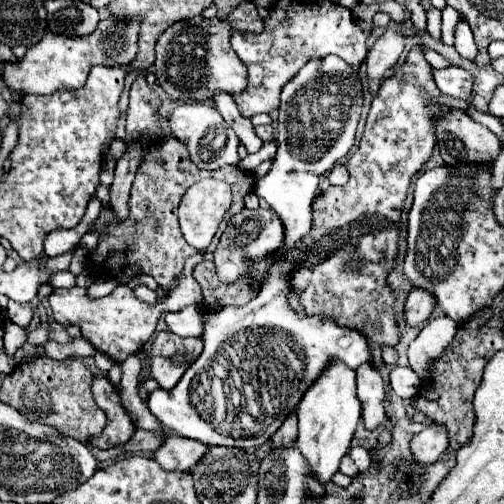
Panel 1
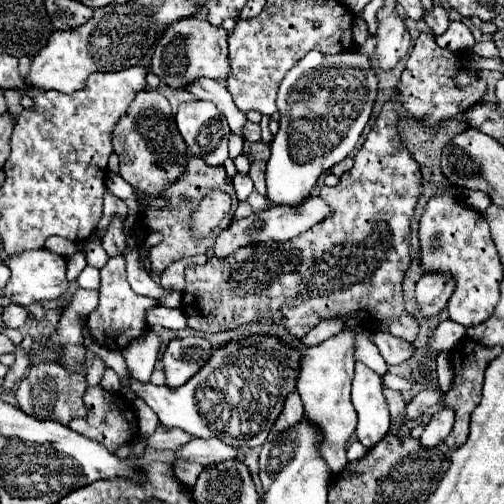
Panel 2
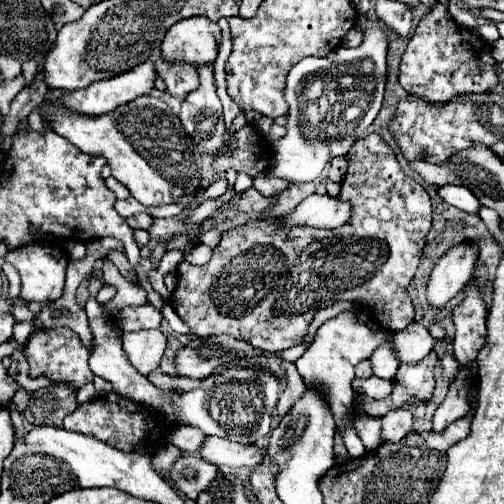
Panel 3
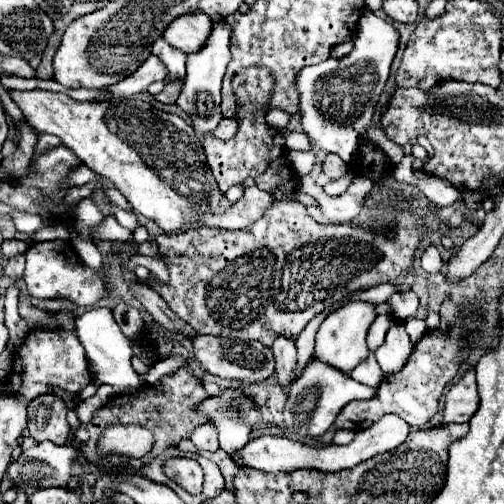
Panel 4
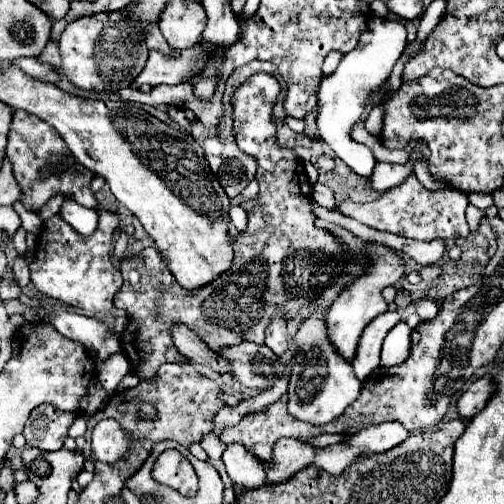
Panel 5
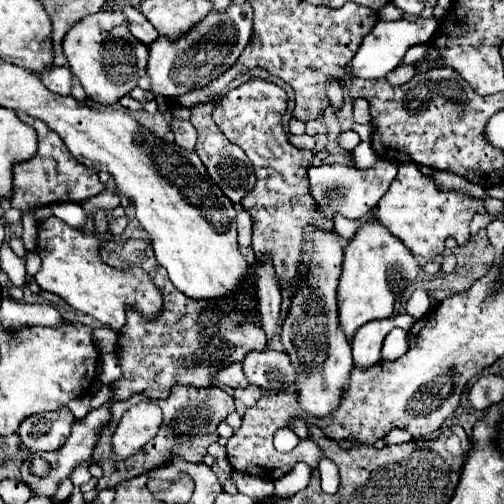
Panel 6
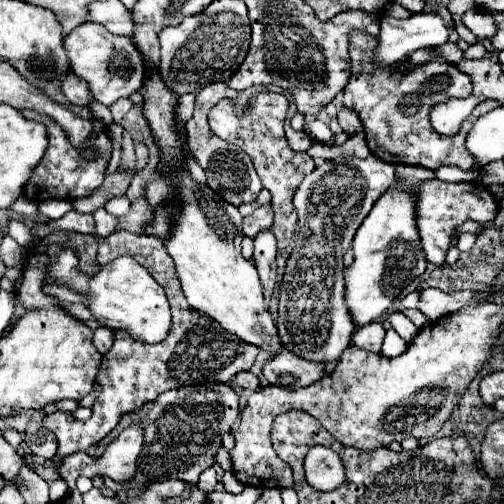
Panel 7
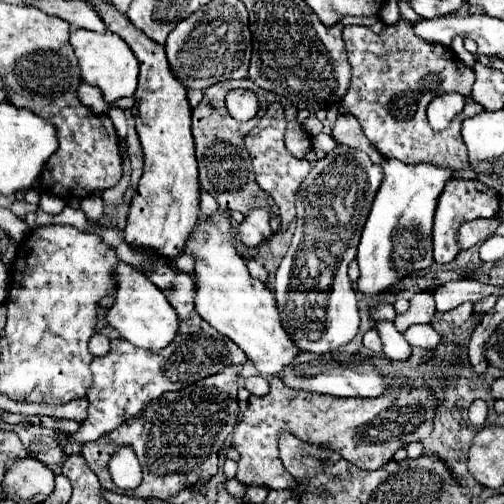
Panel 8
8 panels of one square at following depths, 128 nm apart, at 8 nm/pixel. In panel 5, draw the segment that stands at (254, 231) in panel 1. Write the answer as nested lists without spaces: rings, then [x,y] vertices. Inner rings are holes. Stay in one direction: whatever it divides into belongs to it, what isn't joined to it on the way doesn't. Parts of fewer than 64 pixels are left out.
[[[410,172],[410,176],[406,176],[406,180],[402,184],[398,184],[396,188],[390,188],[378,200],[368,202],[368,204],[354,204],[354,202],[346,200],[338,206],[338,210],[344,216],[350,216],[350,218],[354,218],[370,228],[398,234],[404,238],[412,238],[412,240],[430,242],[436,238],[442,238],[442,240],[466,238],[470,234],[470,228],[468,228],[466,218],[464,218],[466,206],[468,206],[468,200],[460,190],[444,188],[438,192],[428,192],[418,182],[416,174]]]

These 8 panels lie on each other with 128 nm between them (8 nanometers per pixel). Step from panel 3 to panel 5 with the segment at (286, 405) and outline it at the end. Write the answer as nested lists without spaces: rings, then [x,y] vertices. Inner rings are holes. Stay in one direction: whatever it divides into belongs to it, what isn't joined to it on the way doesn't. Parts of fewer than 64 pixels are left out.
[[[274,316],[272,318],[272,324],[268,326],[268,332],[266,332],[266,346],[282,356],[288,348],[288,336],[286,336],[286,320],[284,316]]]

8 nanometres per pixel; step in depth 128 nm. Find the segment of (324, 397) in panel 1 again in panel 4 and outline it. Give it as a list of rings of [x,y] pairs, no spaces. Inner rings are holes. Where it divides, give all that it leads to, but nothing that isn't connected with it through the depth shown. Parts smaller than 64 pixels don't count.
[[[352,300],[338,310],[330,312],[326,320],[320,324],[320,330],[316,334],[316,350],[314,358],[324,360],[326,364],[332,364],[334,368],[350,374],[358,362],[362,362],[368,356],[368,346],[366,346],[366,332],[370,324],[376,318],[376,304],[372,302],[362,302],[362,300]],[[416,318],[408,319],[405,322],[405,328],[410,336],[410,340],[412,343],[412,346],[416,346],[416,342],[424,336],[424,332],[427,330],[427,326],[424,320],[419,320]]]

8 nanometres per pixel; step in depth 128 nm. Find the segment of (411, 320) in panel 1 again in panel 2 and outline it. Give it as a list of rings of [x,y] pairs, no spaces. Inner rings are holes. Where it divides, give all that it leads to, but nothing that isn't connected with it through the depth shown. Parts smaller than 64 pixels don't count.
[[[426,272],[416,284],[416,300],[424,316],[440,314],[448,296],[452,296],[452,280],[440,272]]]

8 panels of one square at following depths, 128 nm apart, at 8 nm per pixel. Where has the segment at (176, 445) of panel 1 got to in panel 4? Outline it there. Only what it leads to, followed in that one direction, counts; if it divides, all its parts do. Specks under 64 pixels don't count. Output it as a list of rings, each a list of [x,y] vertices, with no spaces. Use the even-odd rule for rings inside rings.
[[[386,414],[378,422],[374,422],[370,428],[356,432],[354,440],[346,446],[314,446],[314,444],[302,444],[290,438],[280,438],[280,436],[262,436],[258,440],[250,440],[246,448],[240,452],[244,462],[250,468],[262,470],[262,472],[292,472],[298,468],[314,468],[322,472],[338,472],[344,468],[352,468],[376,454],[384,454],[388,450],[394,450],[400,446],[410,432],[410,426],[396,414]]]

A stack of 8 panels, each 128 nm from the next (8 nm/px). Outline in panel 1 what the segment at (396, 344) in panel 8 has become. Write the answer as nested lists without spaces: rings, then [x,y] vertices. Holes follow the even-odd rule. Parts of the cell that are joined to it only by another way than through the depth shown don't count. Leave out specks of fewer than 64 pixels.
[[[280,258],[278,264],[274,264],[270,272],[266,274],[258,296],[250,300],[246,306],[242,308],[226,306],[218,312],[204,314],[204,334],[202,334],[202,338],[206,340],[204,352],[186,370],[186,374],[182,376],[176,388],[172,390],[156,388],[148,398],[150,412],[162,422],[166,430],[172,430],[178,436],[186,436],[210,446],[258,448],[264,442],[268,442],[270,436],[280,428],[284,418],[298,406],[302,394],[320,376],[320,372],[328,366],[332,358],[346,362],[354,370],[364,362],[372,362],[370,344],[364,338],[364,334],[348,330],[348,328],[340,328],[330,318],[326,320],[318,316],[308,318],[308,316],[294,314],[294,310],[288,306],[292,270],[294,270],[294,264],[290,260]],[[200,396],[210,396],[210,416]]]

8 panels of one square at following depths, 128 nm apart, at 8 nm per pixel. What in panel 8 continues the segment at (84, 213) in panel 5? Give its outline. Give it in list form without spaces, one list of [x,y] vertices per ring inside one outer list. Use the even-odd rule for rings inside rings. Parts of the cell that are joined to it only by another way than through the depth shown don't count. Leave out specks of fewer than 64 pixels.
[[[44,194],[40,196],[40,208],[44,212],[60,212],[64,206],[66,204],[60,198],[56,198],[56,196],[44,196]]]

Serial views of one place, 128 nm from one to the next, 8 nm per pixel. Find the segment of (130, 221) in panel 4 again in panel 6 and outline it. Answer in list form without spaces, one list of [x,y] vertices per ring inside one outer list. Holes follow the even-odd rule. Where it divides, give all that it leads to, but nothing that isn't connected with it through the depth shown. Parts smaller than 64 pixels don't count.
[[[24,118],[24,122],[38,132],[38,154],[32,160],[14,166],[12,208],[30,212],[54,202],[82,202],[102,192],[104,184],[98,180],[98,172],[80,164],[54,130],[50,130],[42,120],[36,118]]]

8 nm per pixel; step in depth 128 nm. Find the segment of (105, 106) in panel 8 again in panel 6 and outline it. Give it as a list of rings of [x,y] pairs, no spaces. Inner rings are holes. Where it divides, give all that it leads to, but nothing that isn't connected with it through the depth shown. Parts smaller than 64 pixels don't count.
[[[52,68],[52,70],[46,70],[42,74],[38,74],[42,84],[54,92],[54,94],[60,94],[60,96],[70,96],[70,90],[72,90],[72,72],[68,68]]]

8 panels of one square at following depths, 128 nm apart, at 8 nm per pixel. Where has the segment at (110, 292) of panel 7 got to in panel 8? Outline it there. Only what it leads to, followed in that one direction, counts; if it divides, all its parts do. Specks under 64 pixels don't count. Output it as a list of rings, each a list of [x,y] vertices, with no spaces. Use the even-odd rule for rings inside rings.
[[[120,262],[116,268],[116,282],[118,282],[116,292],[114,292],[116,304],[106,314],[108,324],[116,328],[120,336],[132,342],[134,346],[140,346],[146,350],[166,348],[178,332],[178,314],[166,300],[164,292],[158,290],[140,270],[124,262]]]

